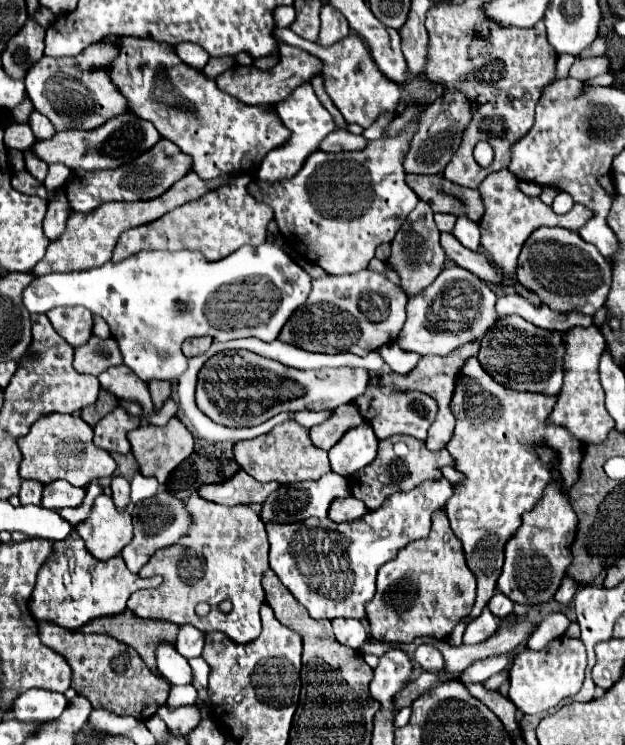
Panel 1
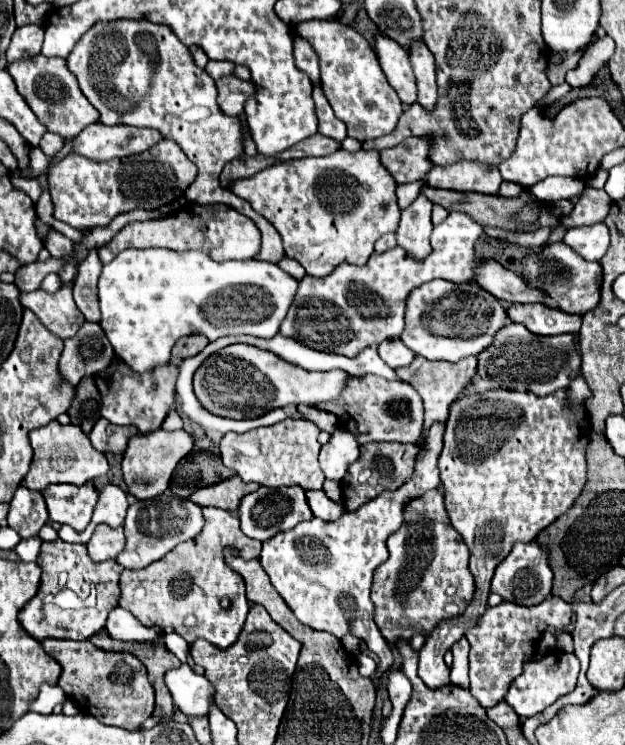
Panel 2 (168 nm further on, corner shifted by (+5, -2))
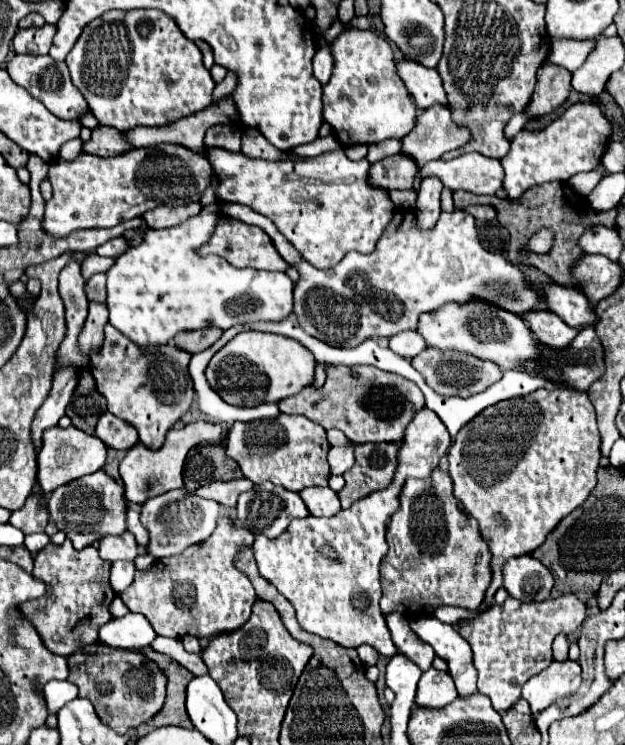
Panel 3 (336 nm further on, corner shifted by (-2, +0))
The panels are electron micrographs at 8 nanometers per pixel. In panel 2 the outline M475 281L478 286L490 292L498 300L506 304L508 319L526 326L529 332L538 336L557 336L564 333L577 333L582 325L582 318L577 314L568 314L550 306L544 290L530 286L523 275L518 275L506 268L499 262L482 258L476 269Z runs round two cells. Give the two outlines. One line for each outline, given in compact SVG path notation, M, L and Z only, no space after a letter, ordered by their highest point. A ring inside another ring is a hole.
M482 258L476 272L475 281L478 286L504 304L549 304L544 290L530 286L523 275L503 268L495 260Z
M506 304L508 319L526 326L529 332L538 336L557 336L564 333L577 333L582 318L577 314L568 314L550 304Z

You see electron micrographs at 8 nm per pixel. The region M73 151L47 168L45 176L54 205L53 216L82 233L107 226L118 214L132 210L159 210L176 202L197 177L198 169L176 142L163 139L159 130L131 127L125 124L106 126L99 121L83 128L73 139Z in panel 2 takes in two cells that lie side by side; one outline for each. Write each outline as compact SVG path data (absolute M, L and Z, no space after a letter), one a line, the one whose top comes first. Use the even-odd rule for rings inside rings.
M99 121L83 128L73 139L73 153L91 161L109 161L138 155L163 139L159 130L125 124L106 126Z
M162 139L138 155L109 161L91 161L81 154L69 153L47 168L45 176L54 205L53 216L82 233L107 226L118 214L132 210L159 210L185 195L198 169L176 142Z

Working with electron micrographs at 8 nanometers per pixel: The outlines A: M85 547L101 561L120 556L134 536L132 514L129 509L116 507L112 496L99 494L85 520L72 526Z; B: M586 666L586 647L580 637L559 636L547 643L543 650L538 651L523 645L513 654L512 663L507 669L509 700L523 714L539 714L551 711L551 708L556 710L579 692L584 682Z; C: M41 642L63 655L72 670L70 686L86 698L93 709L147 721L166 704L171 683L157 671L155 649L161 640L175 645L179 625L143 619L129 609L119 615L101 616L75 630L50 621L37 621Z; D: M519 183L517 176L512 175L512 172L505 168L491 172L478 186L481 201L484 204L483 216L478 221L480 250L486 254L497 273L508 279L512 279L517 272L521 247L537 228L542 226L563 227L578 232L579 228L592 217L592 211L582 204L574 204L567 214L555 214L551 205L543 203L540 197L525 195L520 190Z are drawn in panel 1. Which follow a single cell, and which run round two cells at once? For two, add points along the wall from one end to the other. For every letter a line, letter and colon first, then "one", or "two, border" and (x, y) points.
A: one
B: one
C: two, border (75, 630), (83, 633), (107, 633), (112, 635), (128, 644), (154, 672), (159, 673)
D: one

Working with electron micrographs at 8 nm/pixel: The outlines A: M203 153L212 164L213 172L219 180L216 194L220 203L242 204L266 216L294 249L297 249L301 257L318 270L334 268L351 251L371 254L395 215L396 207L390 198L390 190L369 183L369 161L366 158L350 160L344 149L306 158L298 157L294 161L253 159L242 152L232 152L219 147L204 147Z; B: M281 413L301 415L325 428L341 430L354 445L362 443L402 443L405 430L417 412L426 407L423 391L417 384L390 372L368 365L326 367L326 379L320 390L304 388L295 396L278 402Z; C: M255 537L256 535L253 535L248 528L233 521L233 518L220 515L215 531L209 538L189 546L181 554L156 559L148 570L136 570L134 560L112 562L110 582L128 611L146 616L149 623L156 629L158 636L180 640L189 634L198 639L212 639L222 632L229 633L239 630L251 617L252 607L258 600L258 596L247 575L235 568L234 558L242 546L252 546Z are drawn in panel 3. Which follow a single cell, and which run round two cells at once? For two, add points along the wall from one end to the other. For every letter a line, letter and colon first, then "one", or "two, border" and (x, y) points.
A: one
B: one
C: two, border (136, 570), (133, 573), (132, 582), (118, 593)

